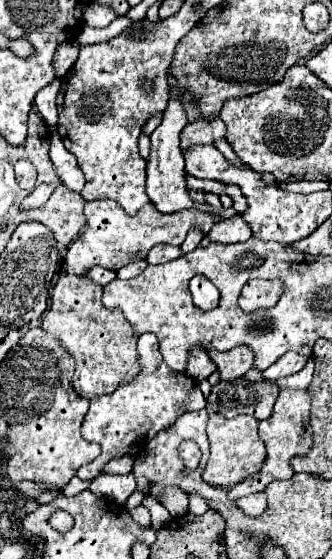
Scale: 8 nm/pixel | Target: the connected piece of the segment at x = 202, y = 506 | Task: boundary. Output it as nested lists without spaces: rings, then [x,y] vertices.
[[[189,495],[188,512],[194,513],[194,515],[202,515],[208,511],[208,503],[204,497],[200,495]]]

